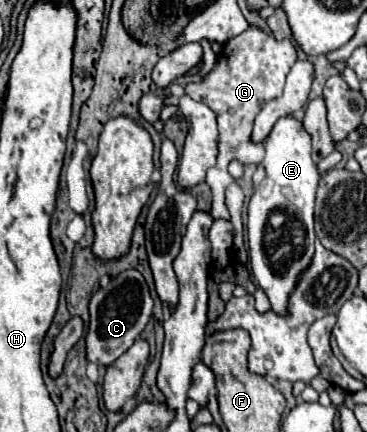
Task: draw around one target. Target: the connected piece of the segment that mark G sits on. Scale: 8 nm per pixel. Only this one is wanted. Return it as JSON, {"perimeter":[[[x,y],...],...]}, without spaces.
{"perimeter":[[[247,28],[245,32],[241,32],[239,36],[223,44],[223,50],[219,54],[213,72],[201,84],[189,84],[185,88],[185,92],[193,100],[207,104],[217,114],[219,156],[217,156],[217,164],[207,172],[207,180],[205,180],[213,190],[211,216],[225,216],[225,220],[229,220],[229,210],[225,206],[225,194],[223,194],[225,188],[233,182],[233,178],[227,172],[229,162],[239,160],[243,166],[261,164],[265,156],[265,148],[263,144],[251,140],[253,120],[269,100],[275,100],[283,94],[285,76],[289,74],[295,60],[297,60],[297,48],[291,38],[277,40],[259,28]]]}

